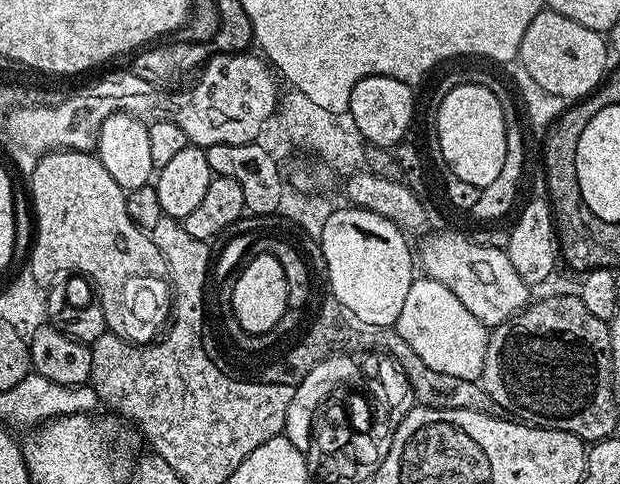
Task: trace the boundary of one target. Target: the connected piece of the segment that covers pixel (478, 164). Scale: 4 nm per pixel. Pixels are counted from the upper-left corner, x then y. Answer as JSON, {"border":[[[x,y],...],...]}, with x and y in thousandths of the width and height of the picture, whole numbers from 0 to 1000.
{"border":[[[747,174],[739,176],[729,190],[719,192],[705,215],[708,215],[708,231],[702,238],[702,279],[708,285],[708,312],[721,335],[719,351],[737,357],[744,374],[756,374],[756,382],[769,388],[795,382],[797,370],[808,357],[818,306],[818,269],[808,209],[774,174]]]}

